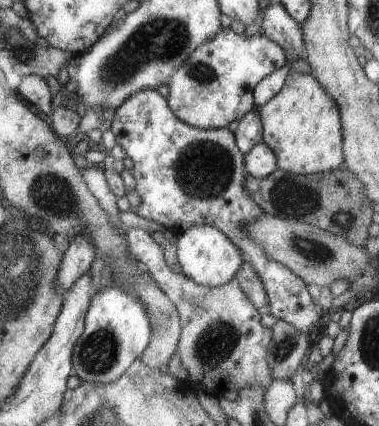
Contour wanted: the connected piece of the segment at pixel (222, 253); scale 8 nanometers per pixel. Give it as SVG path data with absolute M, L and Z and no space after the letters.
M191 226L187 232L178 234L175 252L182 273L195 284L206 287L215 288L235 280L245 263L239 247L222 230L212 226Z

